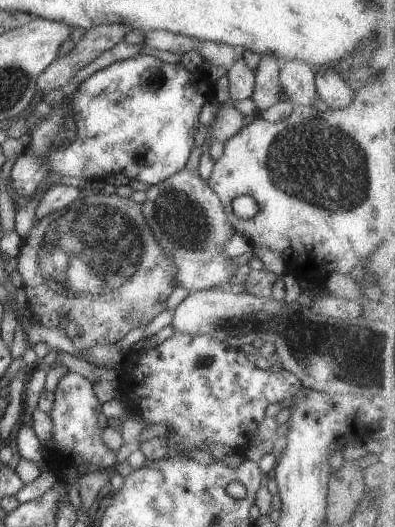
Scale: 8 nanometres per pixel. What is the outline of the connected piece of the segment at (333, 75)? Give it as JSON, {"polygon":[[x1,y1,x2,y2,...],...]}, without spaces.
{"polygon":[[318,70,314,73,313,83,317,97,330,109,342,109,352,101,354,91,336,71]]}

